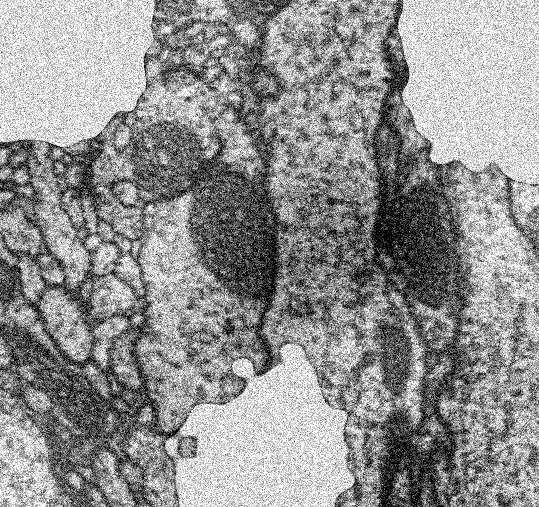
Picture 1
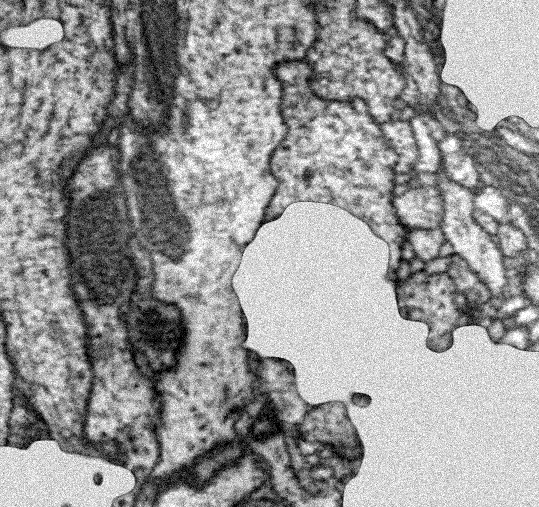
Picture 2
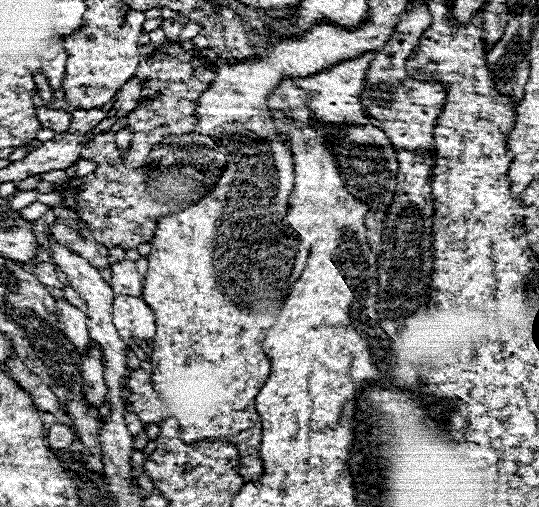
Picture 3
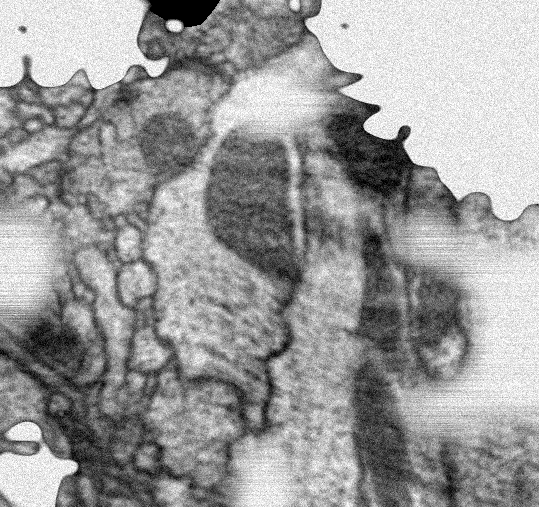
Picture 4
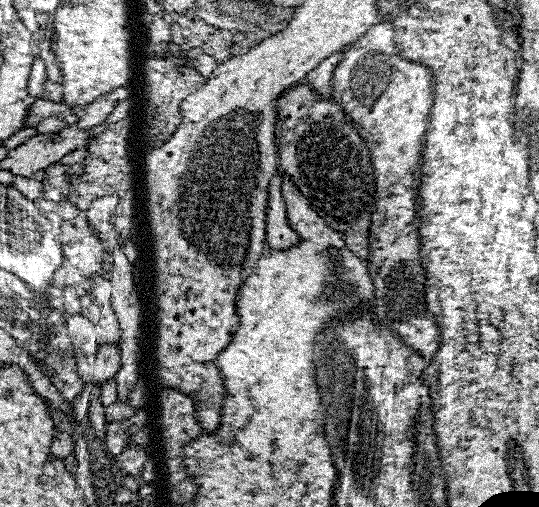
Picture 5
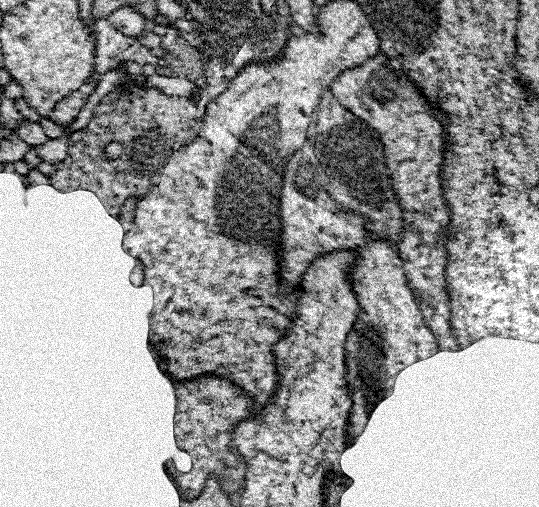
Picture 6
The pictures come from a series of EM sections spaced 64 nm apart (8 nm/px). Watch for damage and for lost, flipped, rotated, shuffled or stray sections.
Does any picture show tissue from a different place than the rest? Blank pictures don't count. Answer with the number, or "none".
none

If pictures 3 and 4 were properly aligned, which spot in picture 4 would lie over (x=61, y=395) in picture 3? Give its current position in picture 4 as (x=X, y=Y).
(x=61, y=373)

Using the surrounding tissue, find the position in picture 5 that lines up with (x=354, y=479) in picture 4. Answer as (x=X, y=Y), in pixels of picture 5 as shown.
(x=330, y=487)

